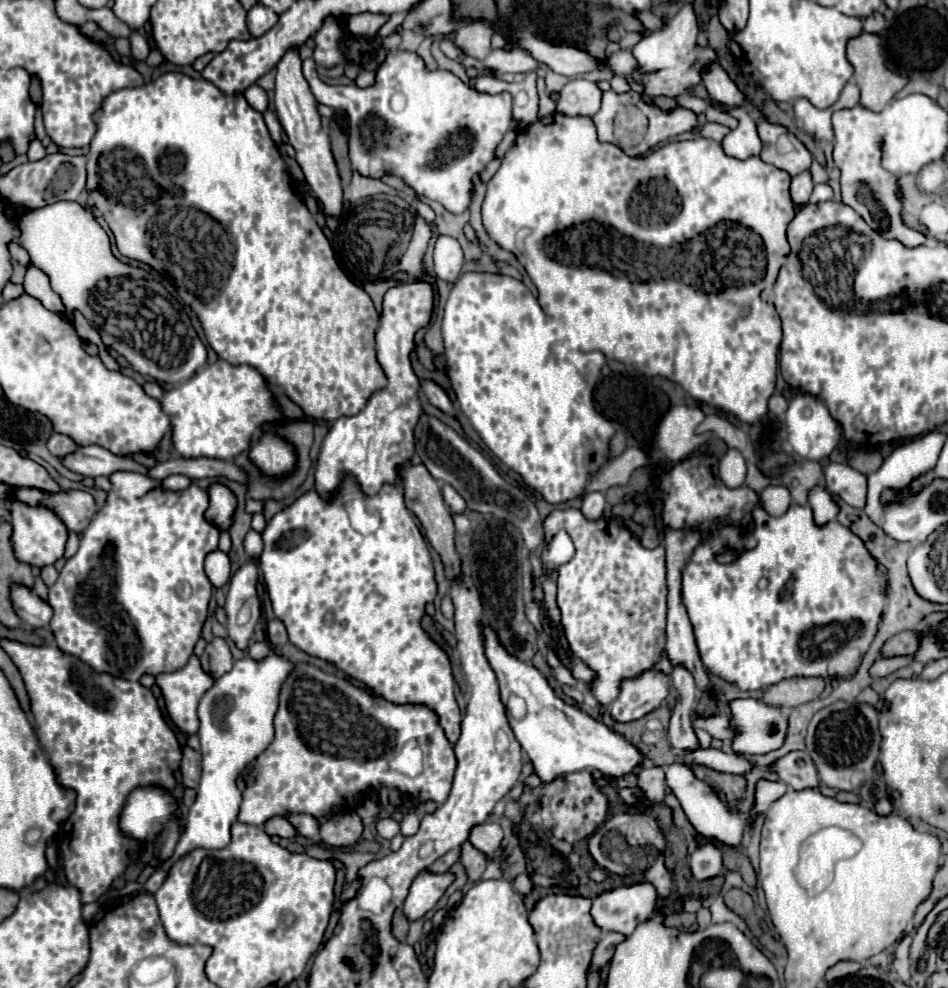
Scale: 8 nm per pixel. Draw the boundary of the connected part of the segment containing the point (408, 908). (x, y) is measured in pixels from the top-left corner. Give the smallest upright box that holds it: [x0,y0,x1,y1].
[404,870,452,922]

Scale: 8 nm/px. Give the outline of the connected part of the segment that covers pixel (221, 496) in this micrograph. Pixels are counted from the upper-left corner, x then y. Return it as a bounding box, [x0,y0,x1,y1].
[206,482,238,532]

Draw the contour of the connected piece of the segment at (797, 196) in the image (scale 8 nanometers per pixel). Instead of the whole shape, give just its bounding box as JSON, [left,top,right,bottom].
[790,170,814,206]

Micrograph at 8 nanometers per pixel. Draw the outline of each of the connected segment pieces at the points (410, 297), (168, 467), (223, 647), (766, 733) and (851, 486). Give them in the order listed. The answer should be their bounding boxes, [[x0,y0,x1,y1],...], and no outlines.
[[316,280,434,498],[148,456,248,482],[200,638,234,680],[732,698,788,754],[824,464,864,508]]

